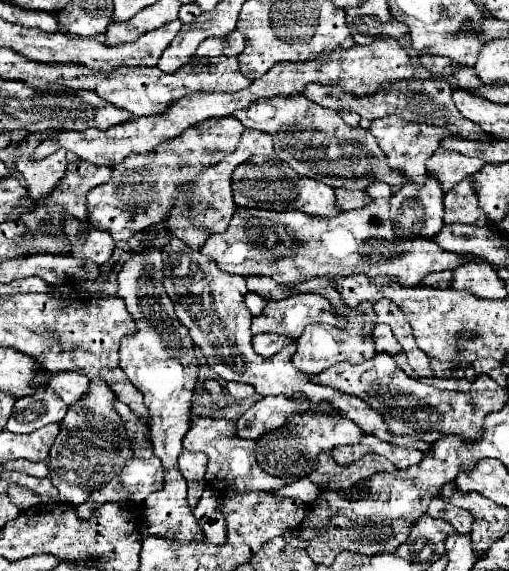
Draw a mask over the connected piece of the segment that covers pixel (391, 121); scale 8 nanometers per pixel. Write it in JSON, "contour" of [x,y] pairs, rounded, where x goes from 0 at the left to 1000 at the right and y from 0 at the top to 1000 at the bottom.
{"contour":[[[760,201],[756,208],[733,212],[725,229],[741,243],[741,254],[749,257],[749,264],[756,268],[764,296],[792,303],[792,310],[800,317],[811,317],[815,324],[831,324],[839,317],[843,299],[835,282],[851,271],[851,264],[862,257],[862,247],[878,233],[870,222],[851,222],[835,215],[804,215],[796,208],[784,208],[780,201]]]}

